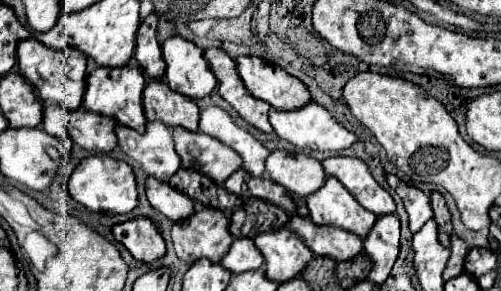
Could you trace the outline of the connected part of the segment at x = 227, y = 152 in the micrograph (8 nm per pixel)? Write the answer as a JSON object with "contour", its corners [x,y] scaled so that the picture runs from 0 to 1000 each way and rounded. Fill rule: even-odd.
{"contour":[[[347,436],[343,471],[351,491],[351,526],[363,546],[363,574],[395,581],[395,595],[411,595],[411,608],[419,608],[431,636],[443,636],[463,595],[475,588],[475,574],[483,574],[479,533],[419,464],[407,464],[399,450],[383,457],[375,443]],[[379,498],[395,505],[399,519],[395,540],[387,540],[375,519]]]}

